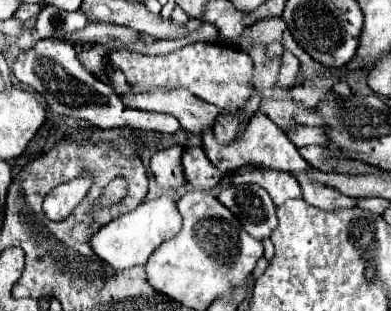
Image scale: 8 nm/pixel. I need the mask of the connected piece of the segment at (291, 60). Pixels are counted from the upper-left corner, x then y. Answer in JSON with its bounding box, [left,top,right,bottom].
[277,51,300,89]

